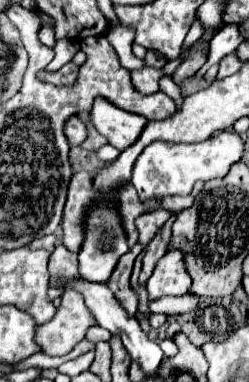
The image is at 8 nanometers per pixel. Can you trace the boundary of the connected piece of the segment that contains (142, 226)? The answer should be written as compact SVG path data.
M154 210L154 212L146 212L146 214L138 216L138 220L136 220L136 226L138 226L138 232L140 232L138 242L146 248L170 216L172 216L170 210Z

